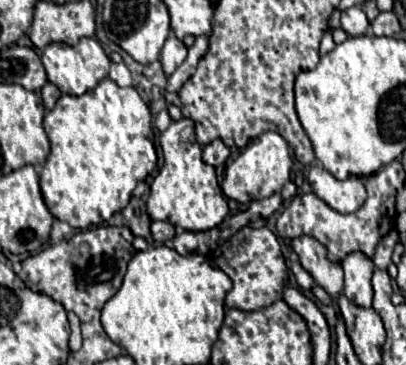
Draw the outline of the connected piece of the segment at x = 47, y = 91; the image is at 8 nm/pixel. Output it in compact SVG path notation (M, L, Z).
M48 82L48 84L42 88L42 100L44 100L44 106L46 106L48 110L54 108L54 104L58 102L60 96L62 96L62 92L60 92L52 82Z

